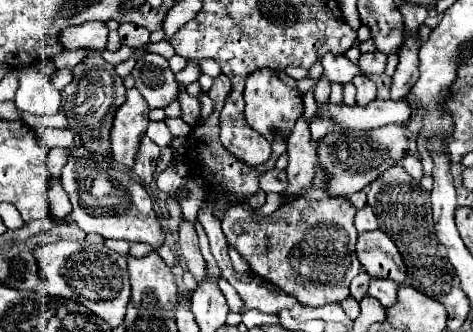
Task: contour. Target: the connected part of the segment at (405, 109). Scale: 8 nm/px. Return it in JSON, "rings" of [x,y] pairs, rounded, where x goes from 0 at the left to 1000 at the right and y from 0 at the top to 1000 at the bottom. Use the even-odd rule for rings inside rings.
{"rings":[[[789,301],[772,325],[696,313],[674,349],[704,355],[708,373],[729,392],[789,392],[822,373],[856,373],[873,349],[873,325],[856,301]]]}

